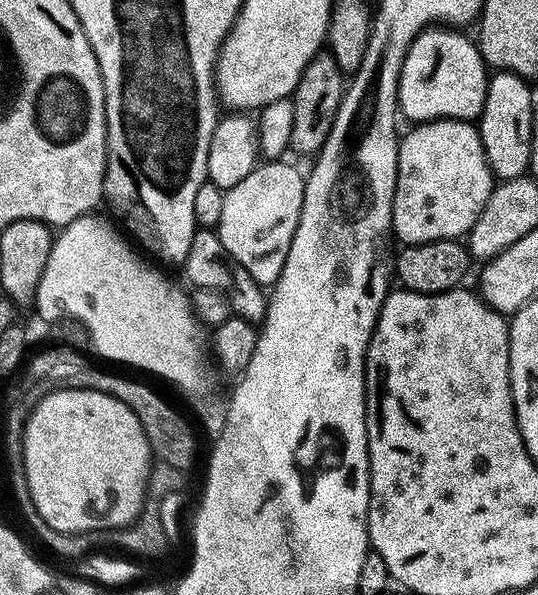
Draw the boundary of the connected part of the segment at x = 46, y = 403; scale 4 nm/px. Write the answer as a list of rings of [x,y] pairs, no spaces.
[[[61,389],[49,391],[36,404],[27,416],[26,423],[21,428],[21,450],[23,453],[23,472],[27,478],[27,492],[31,495],[31,501],[36,506],[37,513],[52,529],[62,534],[77,534],[79,536],[90,532],[105,532],[110,528],[128,527],[142,511],[143,501],[147,493],[147,479],[150,477],[153,466],[153,452],[147,434],[143,432],[141,421],[117,397],[109,397],[109,393],[101,393],[93,389]]]

